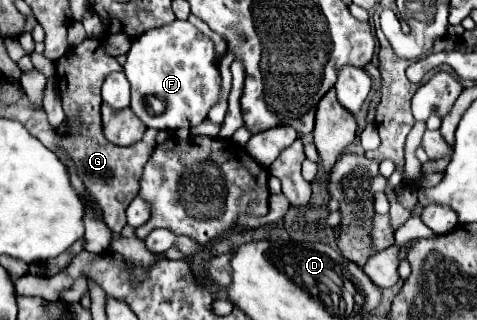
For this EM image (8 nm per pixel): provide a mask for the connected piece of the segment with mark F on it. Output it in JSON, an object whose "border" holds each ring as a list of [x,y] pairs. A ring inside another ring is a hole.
{"border":[[[174,20],[174,24],[154,28],[144,32],[132,42],[128,60],[124,64],[124,74],[132,86],[132,112],[148,126],[156,130],[178,130],[192,128],[206,118],[208,110],[218,102],[220,96],[220,70],[216,66],[214,44],[208,36],[198,32],[186,20]]]}

